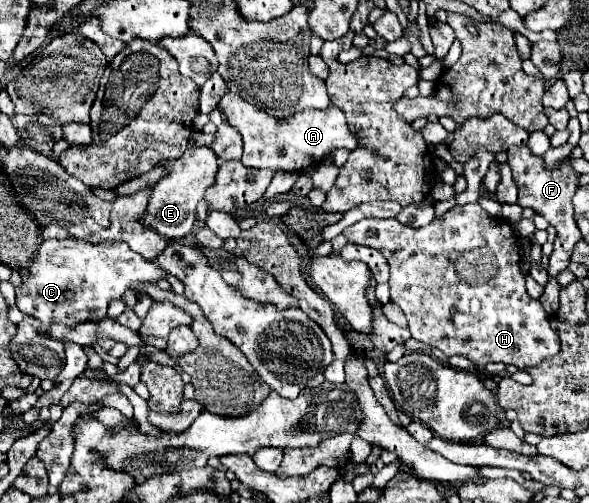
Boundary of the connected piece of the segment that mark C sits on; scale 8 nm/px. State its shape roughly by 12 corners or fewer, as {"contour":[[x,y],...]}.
{"contour":[[42,241],[16,307],[40,323],[104,317],[168,273],[126,241]]}

